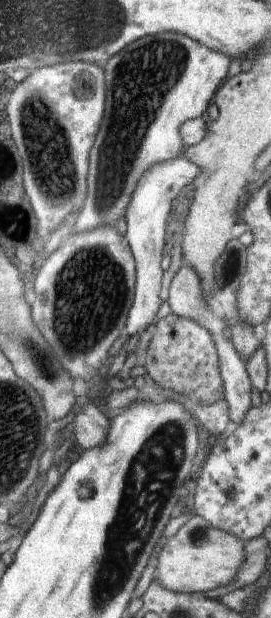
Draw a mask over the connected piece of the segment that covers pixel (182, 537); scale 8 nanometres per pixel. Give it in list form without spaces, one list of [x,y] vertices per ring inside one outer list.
[[[194,514],[174,536],[159,545],[155,556],[158,561],[155,562],[153,578],[162,588],[180,594],[206,594],[234,580],[240,564],[246,558],[246,552],[240,538],[210,526],[204,518]]]

